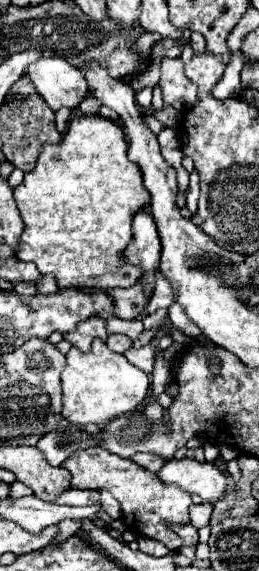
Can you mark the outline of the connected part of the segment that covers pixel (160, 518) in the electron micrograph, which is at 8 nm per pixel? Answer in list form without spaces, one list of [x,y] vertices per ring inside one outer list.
[[[88,448],[88,452],[76,452],[76,456],[70,456],[70,460],[66,460],[62,466],[72,474],[72,488],[94,488],[110,492],[122,508],[122,520],[128,530],[140,530],[140,536],[154,538],[172,552],[182,546],[182,540],[172,530],[172,526],[190,524],[188,508],[192,502],[188,492],[180,492],[180,488],[164,488],[164,484],[156,480],[156,474],[140,468],[138,464],[132,464],[132,460],[112,456],[112,452],[104,448]]]

